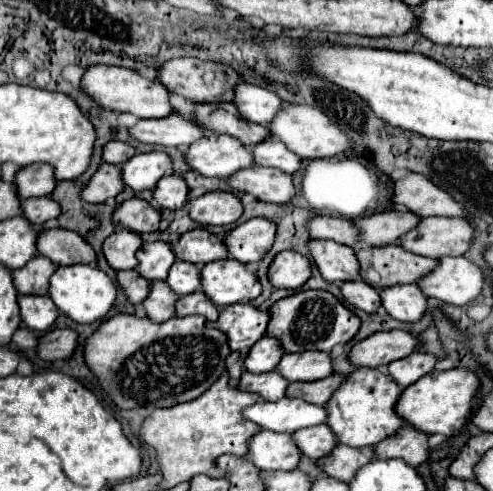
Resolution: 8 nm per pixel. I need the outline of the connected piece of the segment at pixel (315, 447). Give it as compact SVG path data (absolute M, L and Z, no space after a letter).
M325 423L307 427L307 429L299 429L291 437L293 437L297 449L311 459L319 459L319 457L327 455L327 451L331 451L331 447L337 445L335 437L331 437L331 429Z

